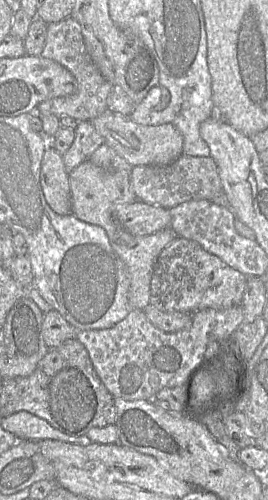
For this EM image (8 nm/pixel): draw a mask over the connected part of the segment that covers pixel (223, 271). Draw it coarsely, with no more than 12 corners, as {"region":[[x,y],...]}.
{"region":[[176,237],[149,304],[165,312],[241,304],[246,275]]}

